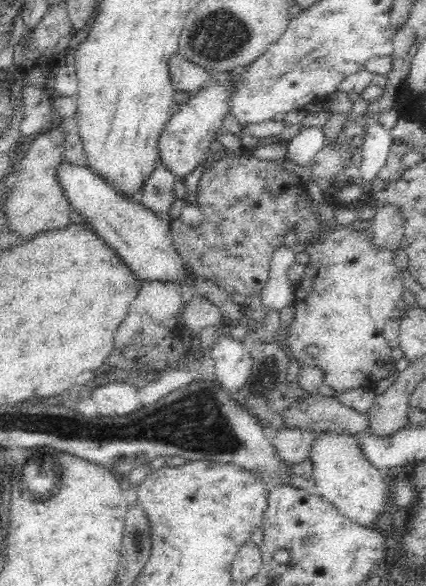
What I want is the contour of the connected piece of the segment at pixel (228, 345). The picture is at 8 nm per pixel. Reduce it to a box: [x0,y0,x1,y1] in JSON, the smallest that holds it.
[209,336,253,394]

